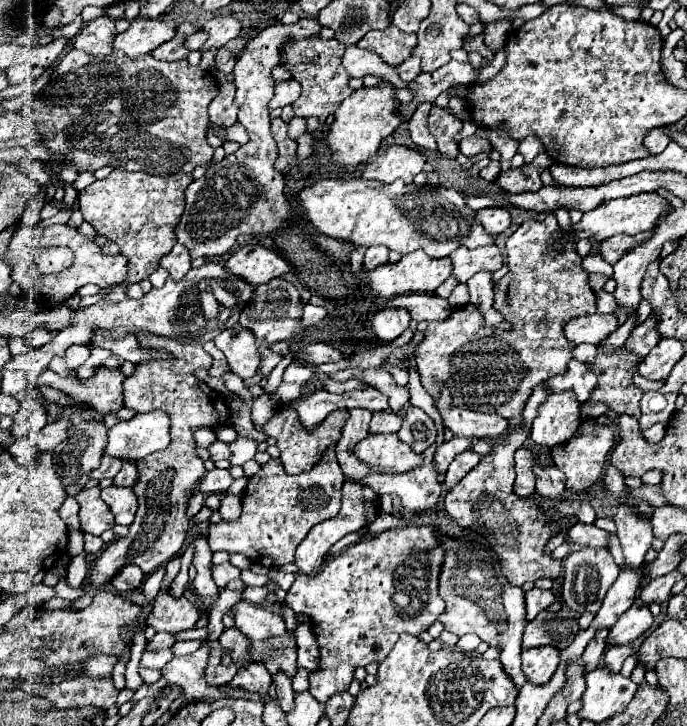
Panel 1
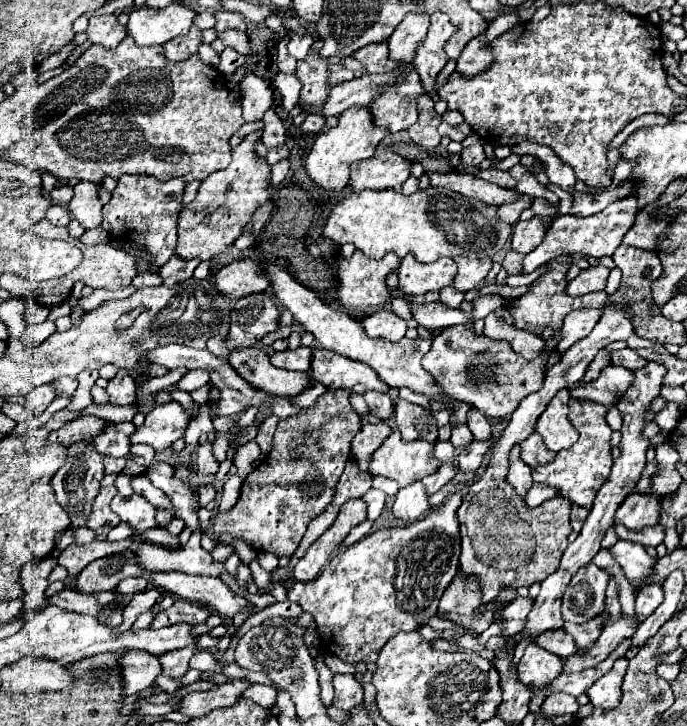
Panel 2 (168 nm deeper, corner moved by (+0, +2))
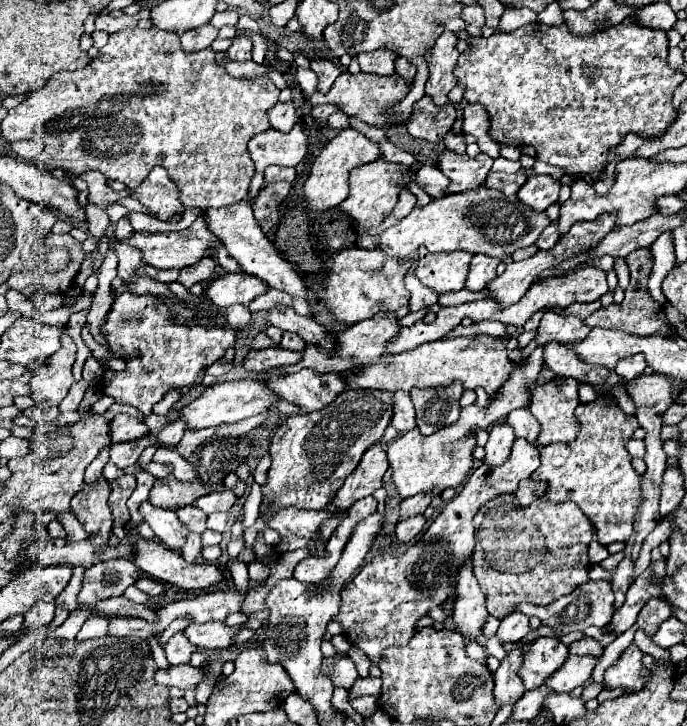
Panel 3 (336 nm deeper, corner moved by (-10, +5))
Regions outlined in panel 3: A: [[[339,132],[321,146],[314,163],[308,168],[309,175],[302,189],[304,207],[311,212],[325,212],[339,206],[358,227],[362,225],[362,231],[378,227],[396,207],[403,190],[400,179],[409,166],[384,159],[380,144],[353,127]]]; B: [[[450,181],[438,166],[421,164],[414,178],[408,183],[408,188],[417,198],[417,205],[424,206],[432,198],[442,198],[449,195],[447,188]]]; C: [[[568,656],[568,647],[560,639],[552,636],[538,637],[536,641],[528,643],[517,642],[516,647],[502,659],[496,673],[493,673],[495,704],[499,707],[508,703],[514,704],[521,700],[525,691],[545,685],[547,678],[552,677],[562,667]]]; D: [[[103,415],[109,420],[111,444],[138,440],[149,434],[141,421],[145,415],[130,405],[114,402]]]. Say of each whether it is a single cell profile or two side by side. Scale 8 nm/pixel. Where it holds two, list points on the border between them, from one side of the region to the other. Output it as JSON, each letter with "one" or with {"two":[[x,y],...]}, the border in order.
{"A":{"two":[[381,157],[379,156],[370,162],[356,166],[348,174],[348,193],[339,205]]},"B":{"two":[[413,179],[422,188],[432,197]]},"C":{"two":[[533,642],[522,654],[521,666],[517,670],[517,675],[526,690]]},"D":{"two":[[140,419],[129,413],[120,412],[109,420]]}}

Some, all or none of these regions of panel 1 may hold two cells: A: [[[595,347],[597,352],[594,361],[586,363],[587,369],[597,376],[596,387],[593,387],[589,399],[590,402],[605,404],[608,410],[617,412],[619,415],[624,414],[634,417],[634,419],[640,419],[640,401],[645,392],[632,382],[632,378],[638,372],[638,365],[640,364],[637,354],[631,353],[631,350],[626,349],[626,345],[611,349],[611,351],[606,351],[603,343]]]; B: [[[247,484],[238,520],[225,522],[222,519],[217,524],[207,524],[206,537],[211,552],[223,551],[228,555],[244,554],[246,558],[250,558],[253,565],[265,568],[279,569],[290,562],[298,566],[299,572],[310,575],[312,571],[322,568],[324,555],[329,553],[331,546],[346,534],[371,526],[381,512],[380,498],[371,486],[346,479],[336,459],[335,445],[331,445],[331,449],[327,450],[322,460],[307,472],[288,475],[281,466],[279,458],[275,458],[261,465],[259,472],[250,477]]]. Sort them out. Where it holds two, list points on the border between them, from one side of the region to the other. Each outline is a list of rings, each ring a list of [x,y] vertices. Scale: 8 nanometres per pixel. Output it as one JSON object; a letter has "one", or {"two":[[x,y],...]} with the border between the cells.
{"A":"one","B":{"two":[[346,479],[340,489],[339,509],[331,518],[317,523],[299,542],[294,562]]}}

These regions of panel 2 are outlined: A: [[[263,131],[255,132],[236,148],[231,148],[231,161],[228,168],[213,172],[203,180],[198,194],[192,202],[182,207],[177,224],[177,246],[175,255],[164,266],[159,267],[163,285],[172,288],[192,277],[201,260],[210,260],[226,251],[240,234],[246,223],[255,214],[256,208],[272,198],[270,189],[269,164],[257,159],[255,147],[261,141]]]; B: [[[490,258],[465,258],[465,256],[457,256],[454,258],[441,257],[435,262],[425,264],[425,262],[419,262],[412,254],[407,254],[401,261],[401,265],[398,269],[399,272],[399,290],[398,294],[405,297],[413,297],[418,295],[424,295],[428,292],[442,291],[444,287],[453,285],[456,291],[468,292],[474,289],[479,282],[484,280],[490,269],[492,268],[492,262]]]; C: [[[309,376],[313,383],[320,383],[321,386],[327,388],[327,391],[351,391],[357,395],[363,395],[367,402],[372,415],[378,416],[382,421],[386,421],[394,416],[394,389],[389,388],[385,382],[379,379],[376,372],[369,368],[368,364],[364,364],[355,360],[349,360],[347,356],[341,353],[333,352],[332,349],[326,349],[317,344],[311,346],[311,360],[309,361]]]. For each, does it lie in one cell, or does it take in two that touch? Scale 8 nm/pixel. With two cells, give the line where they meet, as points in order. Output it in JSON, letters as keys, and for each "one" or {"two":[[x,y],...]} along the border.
{"A":{"two":[[175,255],[178,255],[183,260],[192,258],[200,260]]},"B":{"two":[[453,258],[456,265],[456,274],[452,280],[453,284]]},"C":{"two":[[391,394],[369,390],[363,395]]}}

